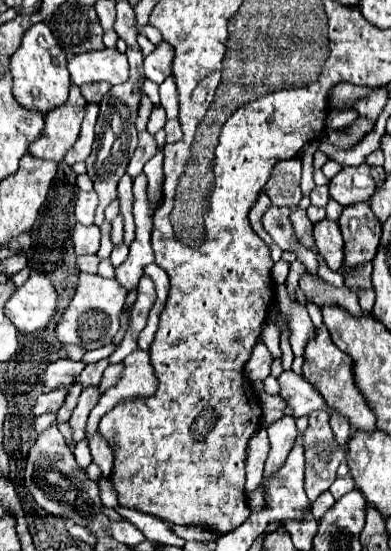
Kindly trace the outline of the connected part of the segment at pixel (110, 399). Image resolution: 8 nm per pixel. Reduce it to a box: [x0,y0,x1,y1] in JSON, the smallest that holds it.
[85,351,157,439]

